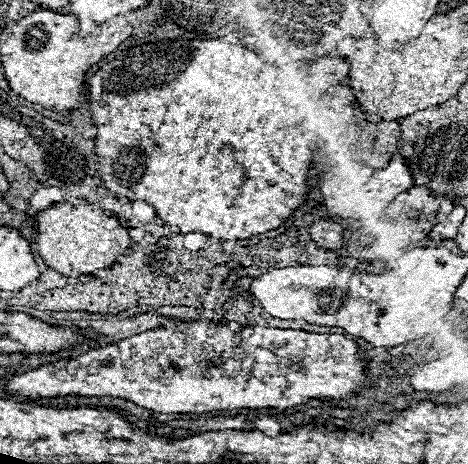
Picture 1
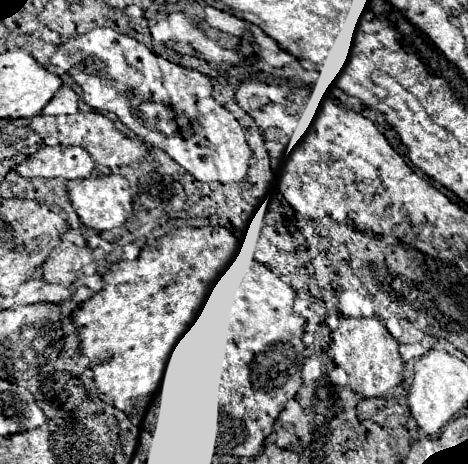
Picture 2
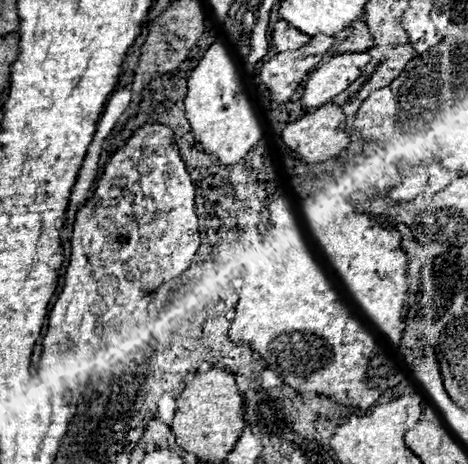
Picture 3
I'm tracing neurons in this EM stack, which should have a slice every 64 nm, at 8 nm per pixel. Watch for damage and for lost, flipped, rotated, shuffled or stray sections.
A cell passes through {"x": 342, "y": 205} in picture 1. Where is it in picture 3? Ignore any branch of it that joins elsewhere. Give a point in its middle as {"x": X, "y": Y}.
{"x": 319, "y": 135}

